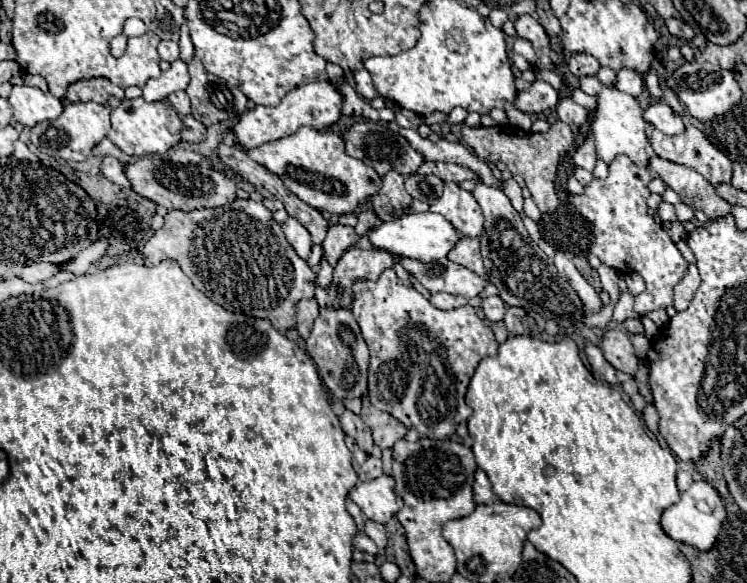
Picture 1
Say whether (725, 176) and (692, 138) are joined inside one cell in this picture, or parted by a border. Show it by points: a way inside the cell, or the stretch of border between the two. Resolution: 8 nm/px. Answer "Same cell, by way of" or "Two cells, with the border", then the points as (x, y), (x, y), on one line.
Same cell, by way of (723, 161)

